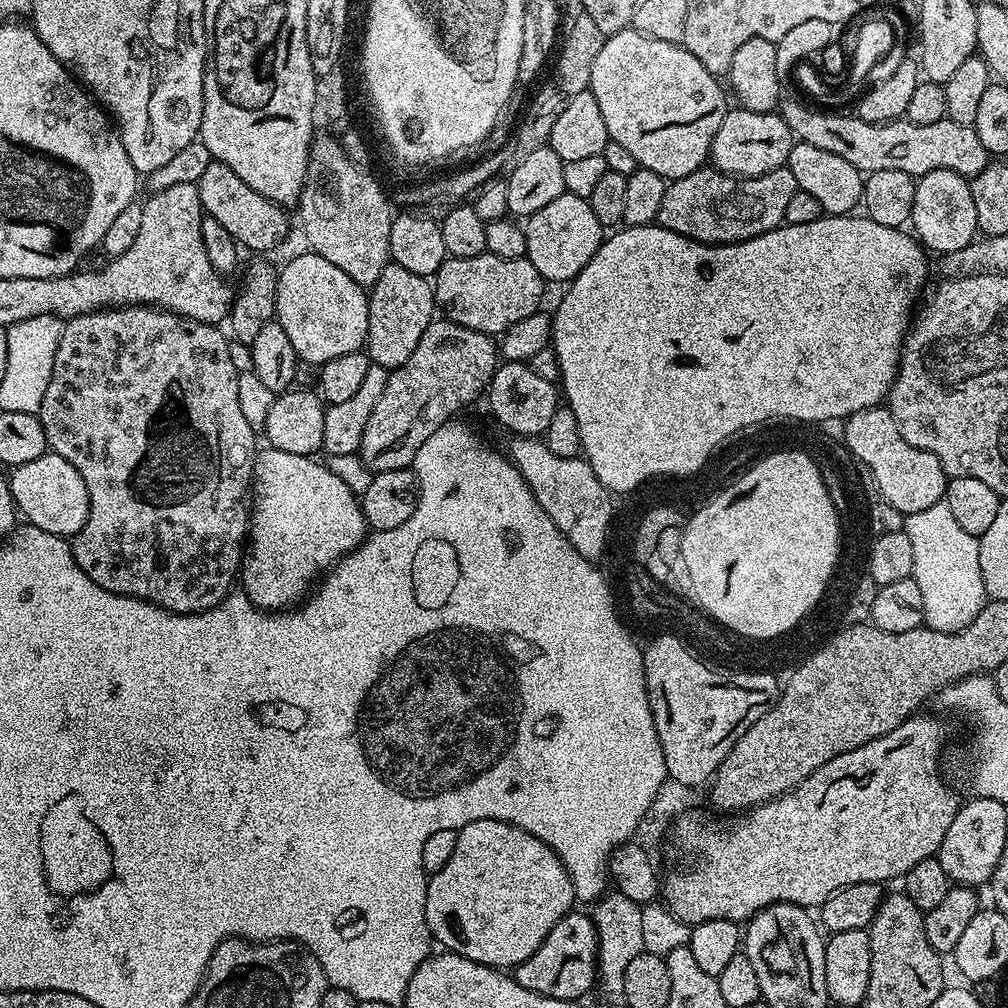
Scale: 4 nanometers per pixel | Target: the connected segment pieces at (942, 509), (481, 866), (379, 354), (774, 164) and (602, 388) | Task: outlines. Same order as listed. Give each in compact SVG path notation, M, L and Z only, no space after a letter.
M943 502L926 506L926 510L907 513L903 532L914 545L911 577L918 582L918 590L922 590L924 624L939 632L957 632L974 622L978 610L986 603L982 570L978 566L979 539L958 526L954 514L950 514Z
M479 820L459 829L458 843L454 845L450 862L428 876L426 922L433 941L441 949L457 952L475 964L512 970L542 946L546 934L550 934L561 918L573 911L575 900L564 863L550 846L546 846L546 842L501 820Z
M388 263L382 274L378 274L378 282L374 282L368 292L366 351L369 361L389 370L402 366L402 362L414 354L422 334L426 334L426 326L432 324L437 312L433 281L397 264Z
M739 106L733 108L733 112L732 109L725 111L722 126L718 126L718 134L714 134L710 160L716 171L724 172L727 176L761 176L775 168L785 167L794 143L794 137L783 116L775 111L755 112Z
M825 214L814 222L804 223L803 226L783 223L780 227L770 230L766 234L758 234L754 238L743 240L742 242L734 242L733 244L704 244L700 240L686 238L674 230L666 230L658 222L634 226L633 228L624 226L619 230L613 231L605 239L604 243L600 245L600 248L594 254L594 258L590 258L590 262L586 262L586 266L582 266L580 273L563 289L563 292L565 291L564 297L561 298L556 312L553 311L551 313L552 338L550 341L550 347L556 351L556 358L560 367L559 387L562 389L563 399L564 396L568 399L565 400L566 407L572 411L574 418L578 421L581 451L586 452L588 465L594 470L594 474L598 474L602 486L606 486L608 491L613 494L619 494L626 486L636 484L642 476L646 476L649 473L678 469L686 464L700 464L700 460L704 460L704 456L708 456L708 451L714 444L723 442L722 436L728 436L728 432L732 432L732 429L747 421L760 420L760 415L762 414L784 412L785 415L790 416L829 416L832 422L840 422L858 410L877 407L887 397L893 382L896 381L896 365L900 363L900 349L904 347L904 334L910 327L910 317L917 307L918 297L921 295L920 287L923 286L924 279L928 276L928 260L926 258L928 256L915 235L899 228L878 226L878 222L874 222L866 214L856 215L829 216Z

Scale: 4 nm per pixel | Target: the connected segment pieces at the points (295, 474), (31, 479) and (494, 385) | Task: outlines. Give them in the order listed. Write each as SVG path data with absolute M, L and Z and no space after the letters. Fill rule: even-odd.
M271 446L265 447L265 449L265 452L264 449L257 451L256 464L252 468L250 523L246 537L246 551L242 557L242 584L244 580L242 591L257 608L263 608L265 612L278 612L299 605L313 591L314 585L325 573L332 569L342 557L348 555L358 545L364 543L369 527L368 523L364 520L364 511L360 509L358 496L350 490L350 486L346 482L331 472L327 463L320 462L319 464L319 459L303 456L302 454L286 454L286 450L278 450Z
M49 450L34 458L34 462L15 465L8 476L8 488L19 515L27 523L38 526L38 530L71 538L82 530L88 517L86 482L82 482L82 474L78 474L78 470L57 452Z
M509 360L501 363L495 374L492 376L486 389L486 401L488 400L488 408L492 411L492 416L504 428L509 428L509 433L518 436L535 436L543 437L544 431L550 426L550 418L554 418L558 407L558 388L557 385L546 382L546 378L534 374L531 363L522 360Z

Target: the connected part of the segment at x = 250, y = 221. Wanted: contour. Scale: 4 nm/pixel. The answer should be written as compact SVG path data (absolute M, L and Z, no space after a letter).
M213 163L206 166L202 178L195 184L200 195L201 209L214 218L236 240L241 249L249 248L252 254L268 254L288 236L288 216L281 205L270 202L270 198L262 198L258 190L250 190L234 170L225 164Z

